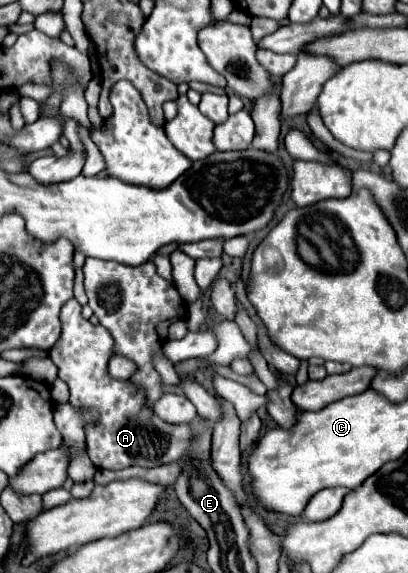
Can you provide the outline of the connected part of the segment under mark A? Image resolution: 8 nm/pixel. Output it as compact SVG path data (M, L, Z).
M72 298L64 304L60 312L62 336L58 344L50 350L52 362L58 366L58 378L64 380L70 388L72 406L90 406L98 410L98 424L90 424L86 430L88 456L92 464L100 470L122 470L128 466L146 466L154 468L160 464L170 464L180 460L194 430L190 424L170 426L164 424L146 404L144 392L130 384L128 380L116 380L108 376L108 360L112 358L112 336L102 326L92 326L80 314L82 306Z

